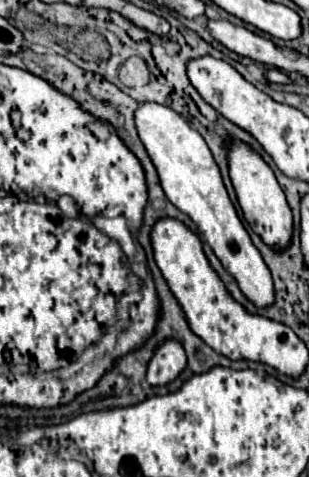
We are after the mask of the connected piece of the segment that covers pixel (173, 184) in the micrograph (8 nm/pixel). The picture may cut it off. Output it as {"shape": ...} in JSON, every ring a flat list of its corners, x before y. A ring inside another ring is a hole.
{"shape":[[142,103,136,109,136,129,158,171,166,197,198,225,206,243,212,247,212,251,228,269,228,273,238,281,242,293,254,305,268,307,274,299,270,271,262,261,258,249,252,245,250,235,244,229,228,197,220,169,214,163,212,153,204,143,202,135,192,129,184,117,174,113,170,107,158,103]]}

